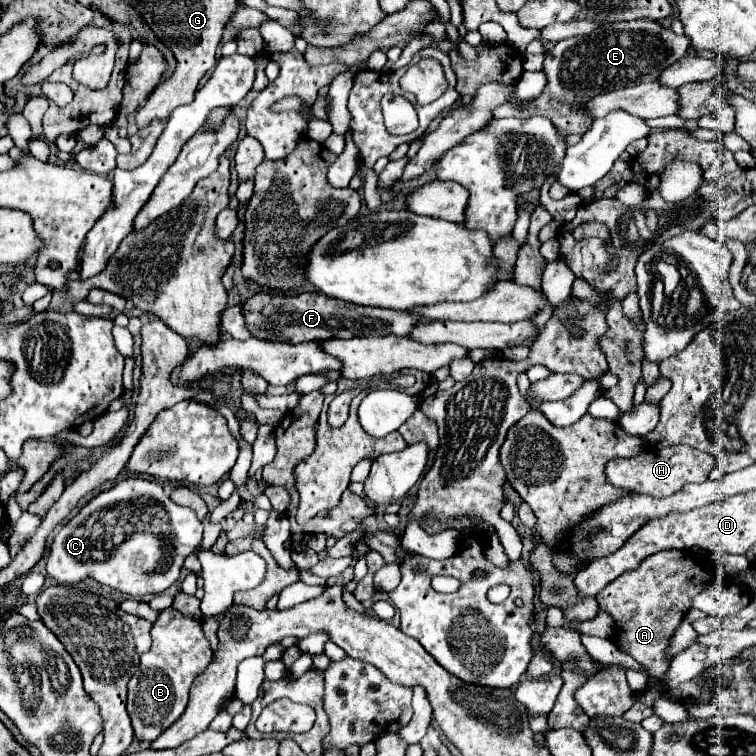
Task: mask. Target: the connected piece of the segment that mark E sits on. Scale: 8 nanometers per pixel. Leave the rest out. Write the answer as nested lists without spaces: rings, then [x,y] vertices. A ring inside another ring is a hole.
[[[651,19],[605,23],[587,35],[563,39],[545,55],[543,71],[547,75],[547,85],[541,97],[525,105],[525,111],[535,111],[537,115],[549,117],[549,121],[553,121],[563,135],[585,133],[591,119],[581,111],[581,103],[597,93],[611,91],[621,85],[655,81],[665,67],[679,61],[687,53],[689,45],[689,37],[675,35],[671,29],[665,29]]]

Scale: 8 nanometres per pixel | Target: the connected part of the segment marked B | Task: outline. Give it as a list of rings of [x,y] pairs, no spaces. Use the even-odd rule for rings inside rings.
[[[175,609],[161,611],[151,629],[153,647],[141,657],[137,673],[129,681],[127,713],[135,737],[141,741],[155,741],[167,727],[171,727],[187,707],[193,679],[211,663],[213,651],[203,635],[201,623]]]

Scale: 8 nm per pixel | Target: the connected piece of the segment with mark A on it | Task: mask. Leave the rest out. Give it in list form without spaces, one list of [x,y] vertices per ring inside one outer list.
[[[671,549],[671,551],[659,551],[659,553],[651,555],[651,557],[647,557],[637,569],[627,571],[621,577],[617,577],[615,581],[611,581],[595,597],[597,603],[599,603],[599,609],[605,611],[615,619],[615,627],[619,629],[617,631],[617,647],[619,647],[619,651],[631,655],[651,675],[657,675],[657,677],[665,675],[665,671],[669,667],[669,661],[665,659],[667,657],[669,639],[675,633],[677,625],[683,621],[685,613],[691,609],[693,595],[697,595],[713,579],[715,569],[705,569],[705,575],[701,575],[701,573],[703,573],[703,567],[695,569],[693,567],[693,559],[687,553],[681,553],[681,551],[675,551],[675,549]]]

